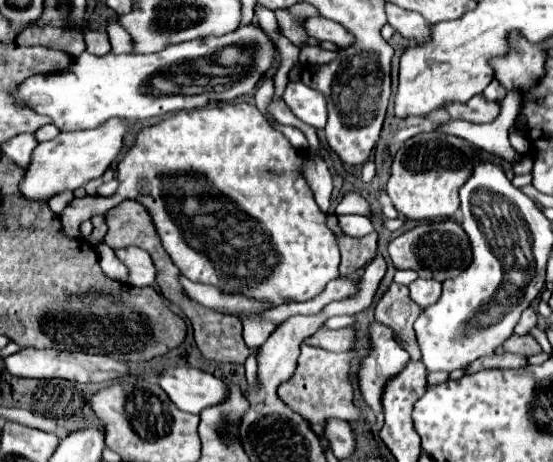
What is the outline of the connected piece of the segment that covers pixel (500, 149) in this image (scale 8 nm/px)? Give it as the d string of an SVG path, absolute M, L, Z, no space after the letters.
M509 91L507 97L503 99L501 113L493 123L475 125L475 123L467 123L467 121L447 121L447 123L439 125L437 129L457 135L461 139L467 139L475 147L495 153L509 163L515 163L521 159L521 155L509 145L507 137L509 137L509 129L513 125L513 119L517 117L517 113L519 113L519 93Z

